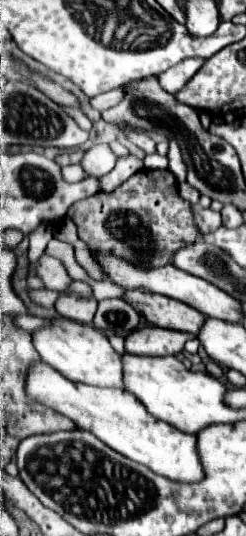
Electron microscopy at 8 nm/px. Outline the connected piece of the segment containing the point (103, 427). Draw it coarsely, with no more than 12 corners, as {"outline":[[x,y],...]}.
{"outline":[[52,366],[26,394],[112,450],[178,482],[204,478],[196,436],[126,390],[82,386]]}

